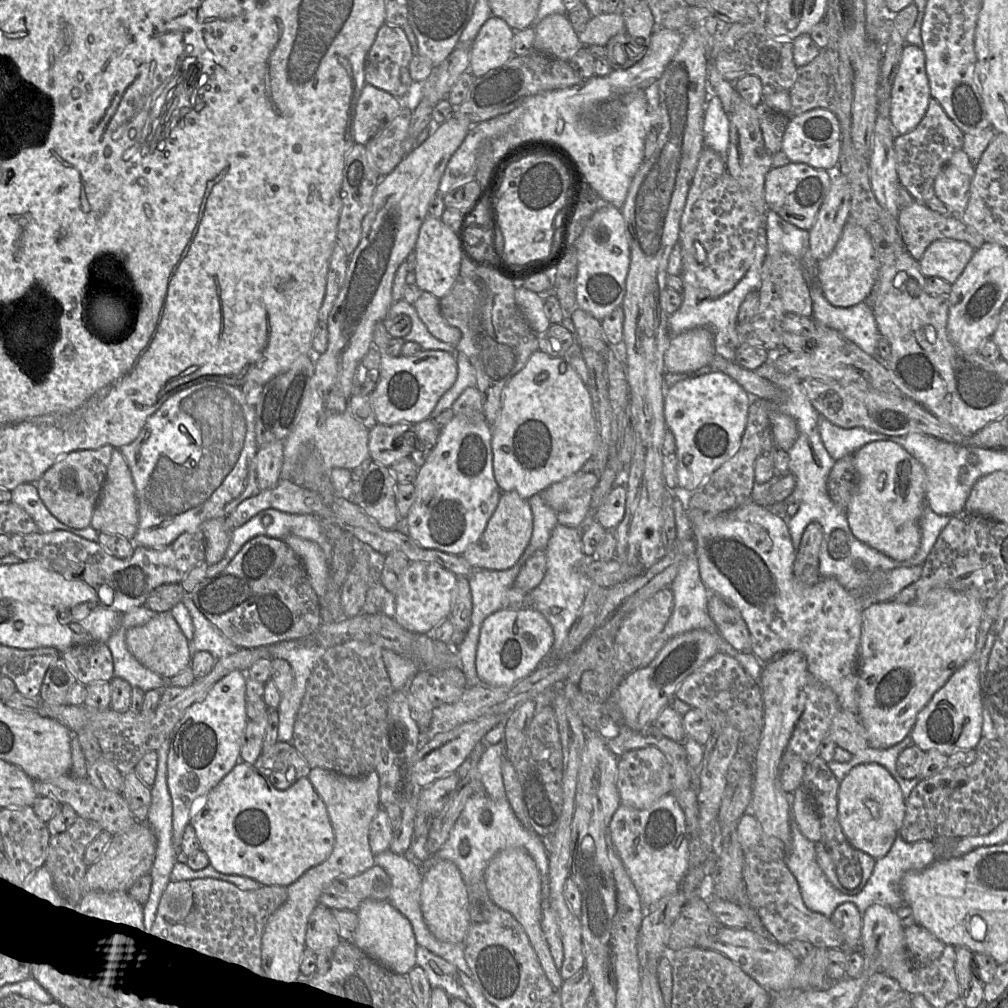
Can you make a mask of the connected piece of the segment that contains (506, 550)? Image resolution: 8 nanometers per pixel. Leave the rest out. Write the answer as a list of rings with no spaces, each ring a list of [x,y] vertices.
[[[516,492],[502,493],[482,535],[466,548],[462,557],[475,569],[507,570],[521,559],[532,531],[533,515],[527,499]]]

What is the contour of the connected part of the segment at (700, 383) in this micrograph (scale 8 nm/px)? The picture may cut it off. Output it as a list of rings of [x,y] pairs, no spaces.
[[[715,371],[688,377],[667,388],[664,415],[675,438],[677,486],[695,491],[739,449],[748,420],[750,394],[727,374]]]

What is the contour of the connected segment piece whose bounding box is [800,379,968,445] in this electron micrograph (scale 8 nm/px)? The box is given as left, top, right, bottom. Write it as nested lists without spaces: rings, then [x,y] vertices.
[[[803,379],[800,384],[812,406],[824,418],[842,428],[861,427],[889,436],[922,433],[954,444],[967,445],[968,438],[928,409],[906,396],[889,396],[850,385]]]

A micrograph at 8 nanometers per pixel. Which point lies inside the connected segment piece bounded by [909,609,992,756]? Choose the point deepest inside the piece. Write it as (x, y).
(952, 720)

